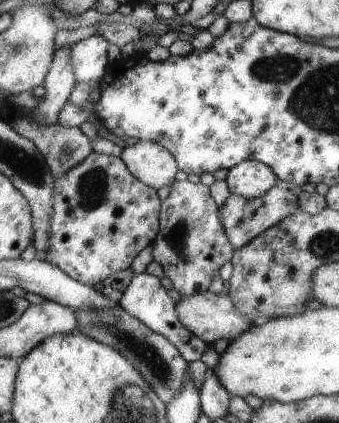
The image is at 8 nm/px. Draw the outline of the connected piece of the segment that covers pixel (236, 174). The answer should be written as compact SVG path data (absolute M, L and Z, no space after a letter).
M246 160L228 171L227 182L232 194L246 199L261 198L274 186L281 184L277 173L266 163Z

